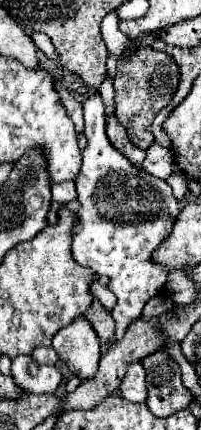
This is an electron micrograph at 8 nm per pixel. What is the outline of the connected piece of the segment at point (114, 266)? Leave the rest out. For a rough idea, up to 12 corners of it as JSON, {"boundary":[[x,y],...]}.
{"boundary":[[82,106],[72,256],[110,278],[120,340],[164,292],[150,254],[180,206]]}

